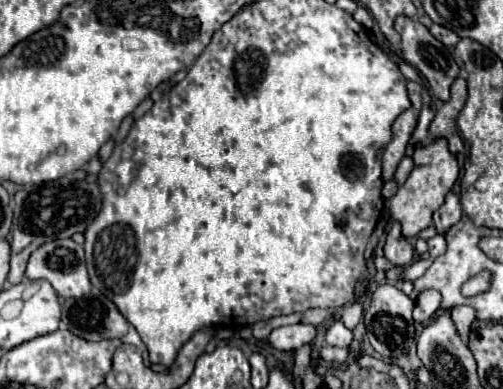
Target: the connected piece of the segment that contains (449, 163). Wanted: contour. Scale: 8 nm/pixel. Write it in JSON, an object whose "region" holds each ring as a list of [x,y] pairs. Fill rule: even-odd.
{"region":[[[434,138],[428,144],[420,144],[414,150],[414,168],[408,174],[406,182],[398,188],[398,192],[384,202],[386,210],[392,214],[394,220],[402,224],[402,234],[406,238],[416,236],[420,230],[432,224],[432,214],[442,206],[446,194],[452,190],[454,182],[458,180],[460,166],[454,154],[448,150],[448,144],[444,138]]]}

